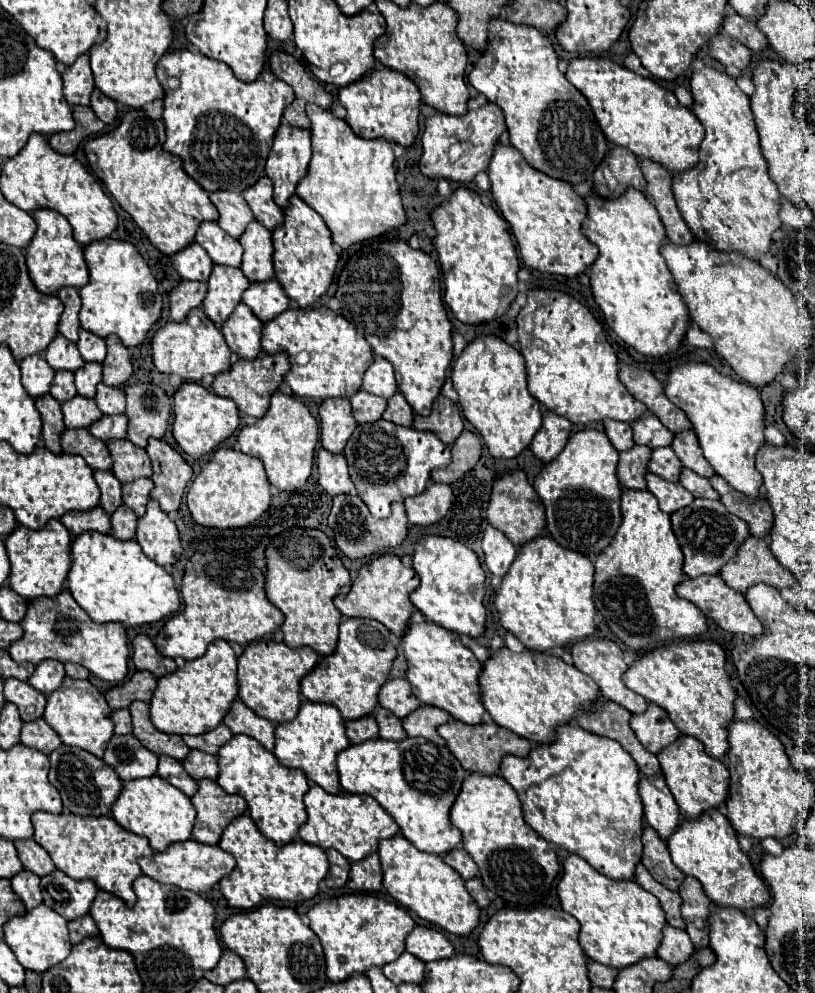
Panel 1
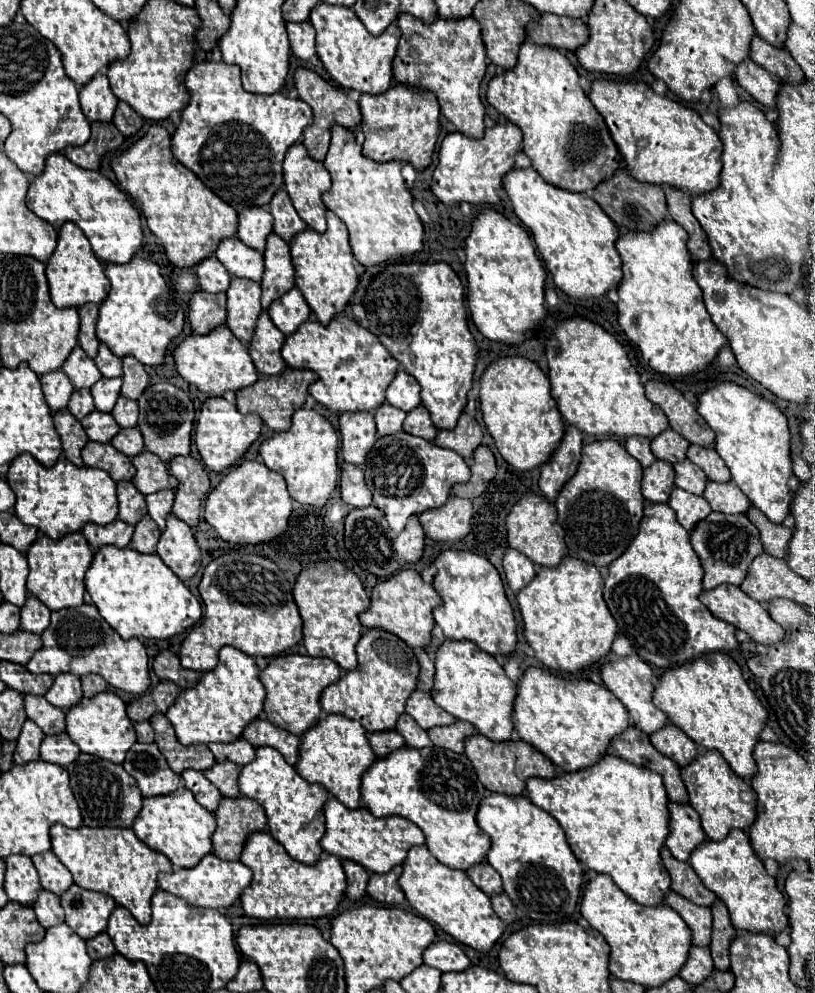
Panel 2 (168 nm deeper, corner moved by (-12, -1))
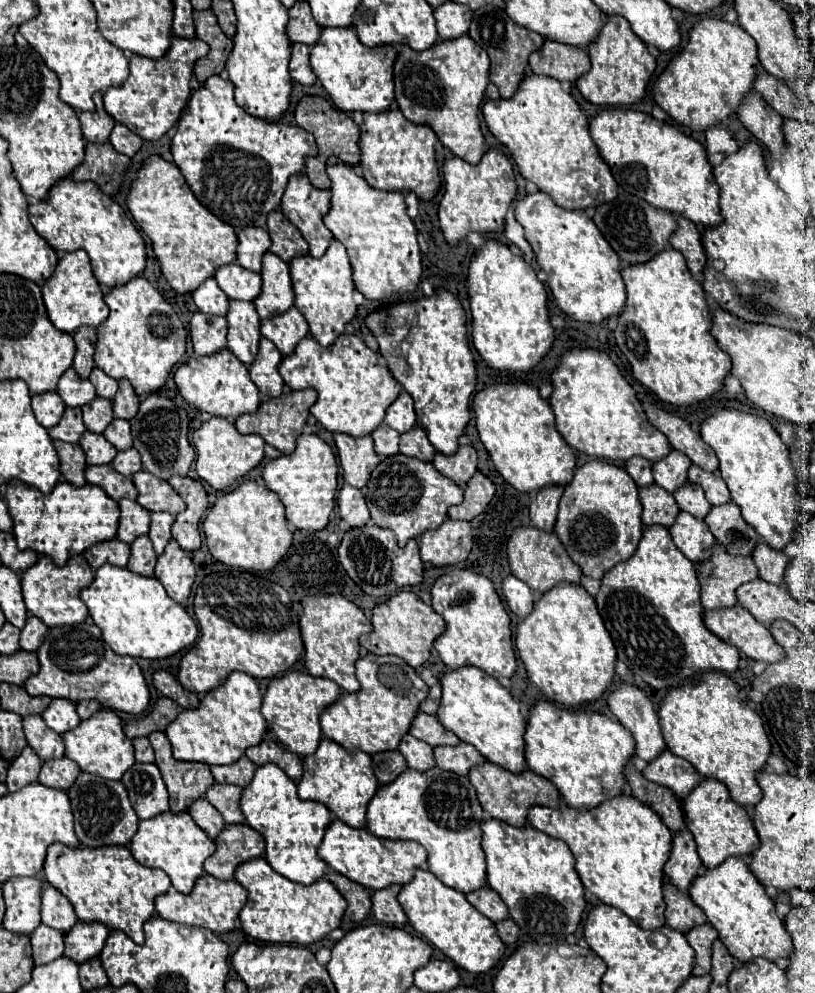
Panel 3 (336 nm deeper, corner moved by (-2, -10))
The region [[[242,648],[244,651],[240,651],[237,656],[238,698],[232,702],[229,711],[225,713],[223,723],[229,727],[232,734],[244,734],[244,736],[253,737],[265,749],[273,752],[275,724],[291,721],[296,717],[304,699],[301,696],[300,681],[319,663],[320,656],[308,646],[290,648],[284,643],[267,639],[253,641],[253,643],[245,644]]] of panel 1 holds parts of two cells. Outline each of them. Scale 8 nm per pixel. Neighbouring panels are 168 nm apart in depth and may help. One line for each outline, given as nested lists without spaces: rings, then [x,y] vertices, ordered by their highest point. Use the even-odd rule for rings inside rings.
[[[258,640],[245,644],[237,656],[238,699],[256,715],[275,724],[291,721],[299,711],[301,696],[300,681],[319,663],[320,656],[308,646],[290,648],[272,640]]]
[[[237,698],[232,702],[229,711],[225,713],[223,723],[229,727],[232,734],[244,734],[244,736],[253,737],[265,749],[273,752],[275,722],[256,715],[256,712],[241,703],[240,699]]]

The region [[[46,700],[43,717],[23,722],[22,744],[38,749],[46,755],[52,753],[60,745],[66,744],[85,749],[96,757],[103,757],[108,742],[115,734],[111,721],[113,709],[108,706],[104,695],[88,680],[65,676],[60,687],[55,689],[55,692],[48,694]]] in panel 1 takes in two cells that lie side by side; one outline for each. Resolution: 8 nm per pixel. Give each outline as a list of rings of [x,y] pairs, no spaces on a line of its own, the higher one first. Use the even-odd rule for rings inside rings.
[[[65,676],[60,687],[48,694],[46,700],[43,719],[58,733],[62,743],[85,749],[96,757],[103,757],[108,742],[115,734],[111,721],[113,709],[108,706],[104,695],[88,680]]]
[[[38,717],[35,720],[23,722],[21,728],[21,742],[27,747],[38,749],[42,753],[49,755],[63,745],[58,733],[50,728],[43,717]]]

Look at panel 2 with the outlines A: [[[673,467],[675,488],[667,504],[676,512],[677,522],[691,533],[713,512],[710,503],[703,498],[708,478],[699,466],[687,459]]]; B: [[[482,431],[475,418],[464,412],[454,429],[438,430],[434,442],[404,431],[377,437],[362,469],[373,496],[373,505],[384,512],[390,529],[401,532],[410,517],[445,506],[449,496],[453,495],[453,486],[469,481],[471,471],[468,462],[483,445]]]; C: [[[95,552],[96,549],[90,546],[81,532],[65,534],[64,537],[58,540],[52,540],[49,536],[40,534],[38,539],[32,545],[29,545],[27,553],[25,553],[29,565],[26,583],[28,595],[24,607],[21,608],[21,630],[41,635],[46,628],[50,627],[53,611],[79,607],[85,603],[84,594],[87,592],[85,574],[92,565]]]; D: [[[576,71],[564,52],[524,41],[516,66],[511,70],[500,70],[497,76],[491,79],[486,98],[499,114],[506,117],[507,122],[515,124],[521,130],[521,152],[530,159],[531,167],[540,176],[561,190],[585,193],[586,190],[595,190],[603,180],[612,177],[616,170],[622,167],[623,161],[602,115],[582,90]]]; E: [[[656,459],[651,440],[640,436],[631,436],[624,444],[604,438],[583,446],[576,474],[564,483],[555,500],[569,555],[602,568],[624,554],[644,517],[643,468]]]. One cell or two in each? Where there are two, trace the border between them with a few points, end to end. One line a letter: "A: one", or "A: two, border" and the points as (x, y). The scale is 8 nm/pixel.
A: two, border (675, 487), (689, 492), (702, 496)
B: two, border (434, 442), (439, 446), (452, 449), (467, 462)
C: two, border (28, 594), (37, 597), (52, 611)
D: one
E: two, border (624, 444), (624, 448), (643, 467)

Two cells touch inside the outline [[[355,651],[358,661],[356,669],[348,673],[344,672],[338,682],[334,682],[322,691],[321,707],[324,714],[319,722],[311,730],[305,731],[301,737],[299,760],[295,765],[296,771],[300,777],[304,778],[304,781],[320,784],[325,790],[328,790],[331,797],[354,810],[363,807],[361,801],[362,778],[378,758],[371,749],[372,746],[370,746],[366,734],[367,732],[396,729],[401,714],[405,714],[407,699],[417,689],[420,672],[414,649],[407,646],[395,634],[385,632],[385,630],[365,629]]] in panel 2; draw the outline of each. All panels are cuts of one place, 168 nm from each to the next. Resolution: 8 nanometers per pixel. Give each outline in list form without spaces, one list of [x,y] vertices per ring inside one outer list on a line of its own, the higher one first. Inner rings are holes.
[[[365,629],[356,646],[358,665],[356,669],[343,673],[338,682],[334,682],[321,694],[321,707],[324,714],[337,714],[356,720],[367,732],[384,732],[396,729],[401,714],[405,714],[407,699],[417,689],[420,666],[413,648],[407,646],[395,634],[385,630]]]
[[[323,714],[319,722],[301,737],[296,771],[304,781],[320,784],[347,808],[356,810],[363,807],[362,778],[378,758],[366,734],[367,731],[356,720],[337,714]]]

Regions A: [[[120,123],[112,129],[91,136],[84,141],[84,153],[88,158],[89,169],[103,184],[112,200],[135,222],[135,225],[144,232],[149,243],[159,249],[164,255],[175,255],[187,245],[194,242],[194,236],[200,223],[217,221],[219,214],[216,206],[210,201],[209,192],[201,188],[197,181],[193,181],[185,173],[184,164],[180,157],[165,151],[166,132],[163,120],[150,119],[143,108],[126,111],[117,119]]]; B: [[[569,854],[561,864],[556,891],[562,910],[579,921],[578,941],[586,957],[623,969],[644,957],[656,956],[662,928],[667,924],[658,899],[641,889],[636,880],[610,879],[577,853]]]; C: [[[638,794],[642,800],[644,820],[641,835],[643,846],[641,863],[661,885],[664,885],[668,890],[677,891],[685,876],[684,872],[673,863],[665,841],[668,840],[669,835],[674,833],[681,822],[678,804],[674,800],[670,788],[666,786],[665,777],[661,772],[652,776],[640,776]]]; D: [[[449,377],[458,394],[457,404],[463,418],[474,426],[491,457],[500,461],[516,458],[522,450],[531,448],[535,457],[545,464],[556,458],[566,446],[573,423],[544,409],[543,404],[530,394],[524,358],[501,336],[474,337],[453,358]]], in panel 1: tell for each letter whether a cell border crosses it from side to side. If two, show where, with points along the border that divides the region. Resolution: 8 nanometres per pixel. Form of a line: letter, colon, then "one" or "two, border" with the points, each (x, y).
A: one
B: one
C: two, border (644, 824), (647, 823), (651, 826), (664, 841)
D: two, border (544, 409), (541, 415), (541, 425), (533, 434), (528, 445), (529, 447)

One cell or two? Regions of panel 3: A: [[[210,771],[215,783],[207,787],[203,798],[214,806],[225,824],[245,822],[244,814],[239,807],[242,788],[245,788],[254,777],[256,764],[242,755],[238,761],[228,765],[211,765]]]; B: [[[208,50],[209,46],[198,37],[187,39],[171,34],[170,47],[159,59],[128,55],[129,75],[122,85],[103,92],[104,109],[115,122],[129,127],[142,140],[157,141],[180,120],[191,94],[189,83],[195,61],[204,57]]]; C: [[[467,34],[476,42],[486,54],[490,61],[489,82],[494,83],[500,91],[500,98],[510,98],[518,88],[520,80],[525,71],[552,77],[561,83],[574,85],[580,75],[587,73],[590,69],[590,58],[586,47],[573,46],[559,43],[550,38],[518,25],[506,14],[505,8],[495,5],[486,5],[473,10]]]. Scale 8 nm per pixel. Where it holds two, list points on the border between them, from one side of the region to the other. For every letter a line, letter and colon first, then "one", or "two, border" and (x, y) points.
A: two, border (215, 782), (229, 782), (237, 784), (241, 788)
B: one
C: two, border (545, 38), (541, 45), (528, 56), (528, 70)

